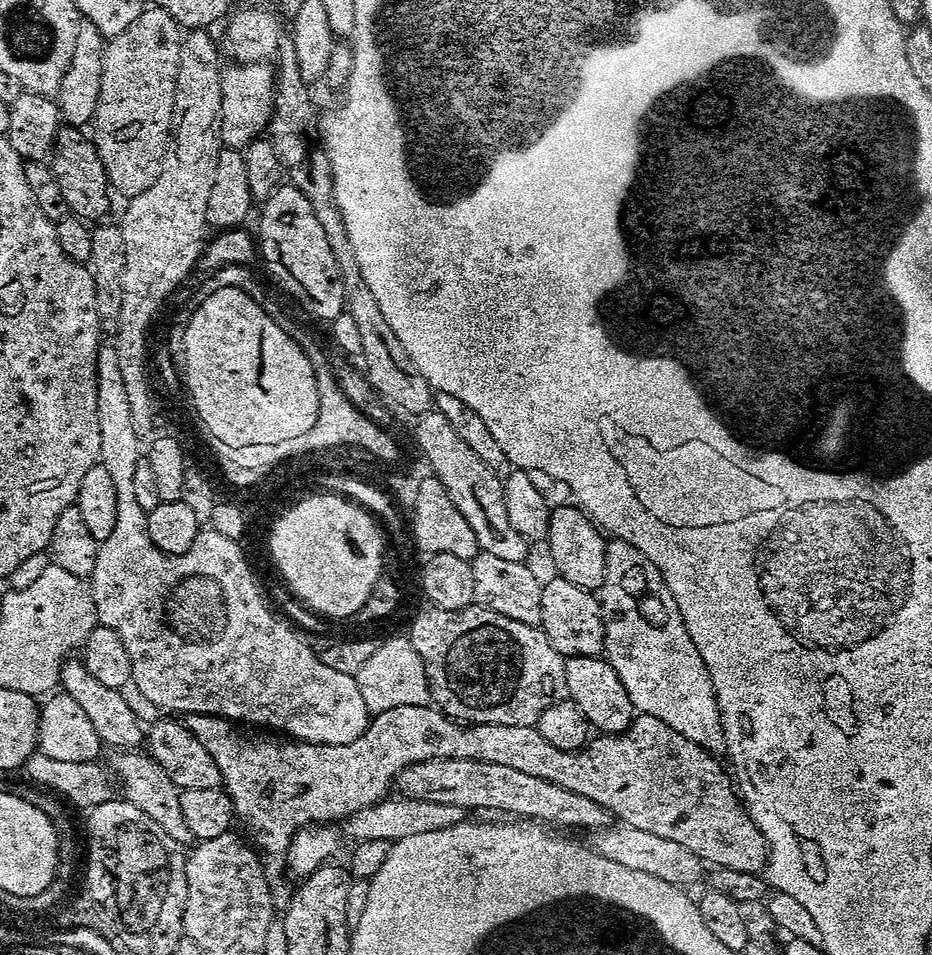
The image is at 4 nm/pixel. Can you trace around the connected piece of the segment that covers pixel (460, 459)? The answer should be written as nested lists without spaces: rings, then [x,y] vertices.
[[[426,412],[415,424],[419,455],[429,460],[432,475],[438,477],[446,494],[450,494],[450,502],[458,506],[458,514],[470,522],[470,530],[474,530],[474,538],[478,538],[481,552],[495,554],[509,562],[527,561],[530,544],[522,534],[518,534],[518,530],[514,530],[514,526],[510,526],[501,477],[494,475],[490,466],[486,466],[486,462],[482,462],[482,458],[478,458],[478,454],[474,454],[462,438],[458,438],[454,426],[450,426],[440,412]]]

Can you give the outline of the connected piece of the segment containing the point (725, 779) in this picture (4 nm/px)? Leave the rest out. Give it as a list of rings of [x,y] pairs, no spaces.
[[[403,704],[377,711],[369,719],[364,736],[354,738],[354,742],[349,744],[288,742],[288,745],[284,745],[275,744],[272,740],[251,740],[246,733],[236,729],[239,727],[233,721],[225,720],[222,716],[203,716],[201,712],[187,713],[182,722],[194,734],[194,738],[198,738],[202,746],[206,746],[206,754],[214,758],[220,771],[222,787],[232,800],[232,811],[239,819],[240,816],[244,819],[244,824],[252,835],[251,843],[262,857],[264,877],[268,879],[272,895],[272,906],[280,914],[288,908],[294,891],[294,884],[291,884],[293,881],[286,875],[285,868],[288,847],[296,832],[312,825],[324,826],[329,822],[340,822],[336,820],[347,821],[358,810],[369,808],[385,799],[393,787],[396,775],[406,766],[442,756],[498,762],[498,766],[514,766],[514,770],[534,774],[546,782],[552,782],[554,786],[590,798],[598,806],[611,812],[619,823],[629,824],[638,830],[646,830],[646,834],[658,834],[658,838],[668,838],[670,842],[686,846],[686,850],[717,868],[760,874],[765,871],[768,863],[768,844],[758,826],[748,816],[748,809],[744,807],[725,765],[720,765],[715,755],[690,742],[690,738],[682,738],[678,730],[670,730],[666,722],[653,716],[637,715],[622,732],[593,735],[584,747],[577,748],[574,752],[550,746],[550,742],[536,733],[535,727],[463,724],[428,704]]]

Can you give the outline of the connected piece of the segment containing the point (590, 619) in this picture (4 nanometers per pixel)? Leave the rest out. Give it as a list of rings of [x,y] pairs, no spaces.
[[[559,574],[553,580],[545,579],[542,584],[542,618],[539,627],[544,629],[546,638],[554,650],[565,658],[569,656],[600,656],[604,651],[604,617],[600,614],[599,599],[589,589],[574,586],[574,582],[566,582]]]

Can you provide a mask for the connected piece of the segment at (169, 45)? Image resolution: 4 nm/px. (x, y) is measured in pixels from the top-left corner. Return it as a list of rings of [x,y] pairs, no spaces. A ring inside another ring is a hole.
[[[148,6],[142,15],[130,22],[130,26],[126,26],[126,30],[122,30],[122,34],[111,37],[104,49],[100,104],[94,117],[94,143],[104,163],[109,185],[115,191],[117,188],[124,198],[148,192],[164,168],[164,153],[170,143],[176,101],[181,39],[182,29],[175,18],[166,14],[166,10]]]

